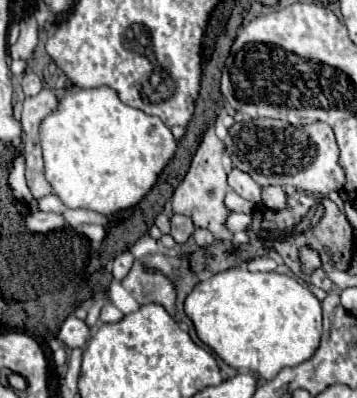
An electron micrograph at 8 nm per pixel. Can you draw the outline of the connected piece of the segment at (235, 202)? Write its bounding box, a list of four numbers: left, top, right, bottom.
[225,190,255,214]

